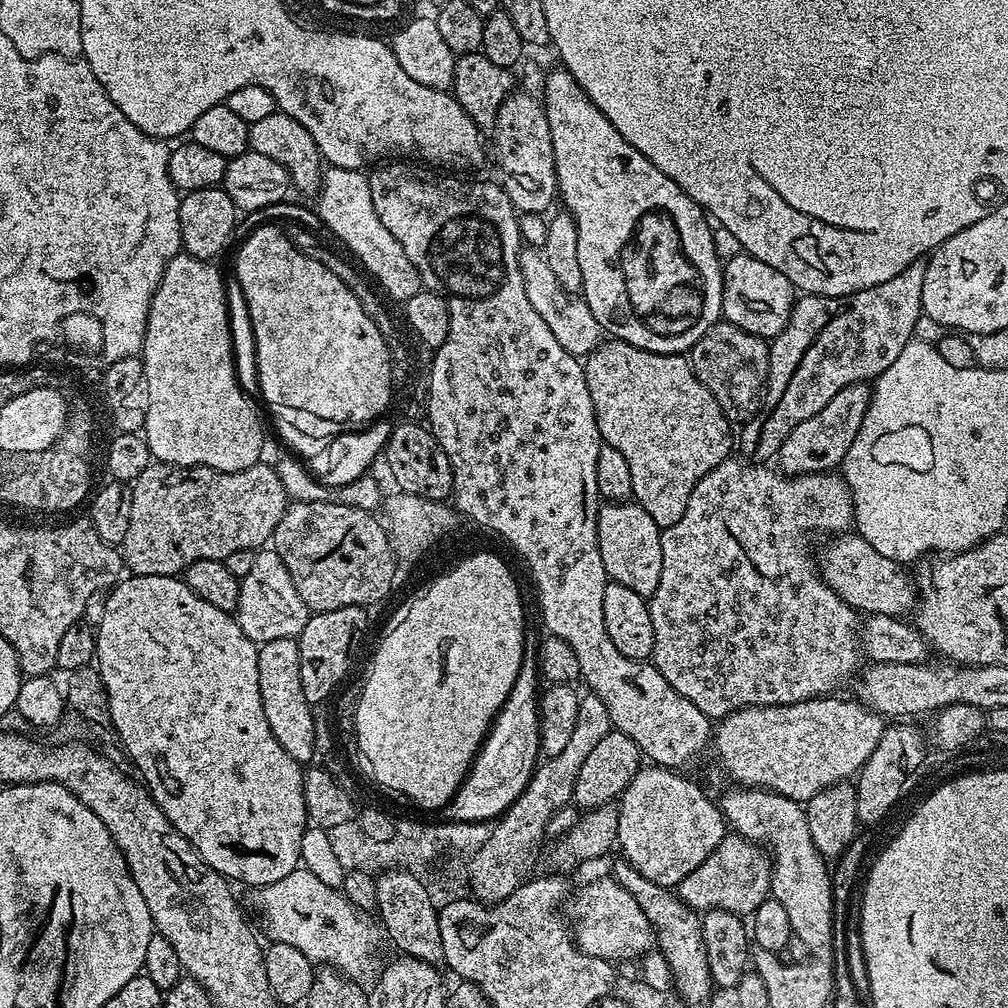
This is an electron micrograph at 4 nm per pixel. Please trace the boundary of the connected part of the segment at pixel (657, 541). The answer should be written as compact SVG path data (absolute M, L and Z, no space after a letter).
M608 502L601 505L596 515L598 530L598 554L602 554L602 566L613 584L621 584L634 590L639 596L651 598L662 578L662 529L635 502Z

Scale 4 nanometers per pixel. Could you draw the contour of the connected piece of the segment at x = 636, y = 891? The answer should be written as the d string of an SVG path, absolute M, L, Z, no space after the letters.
M623 858L617 860L611 875L623 888L630 890L630 894L634 894L634 902L642 906L642 914L650 918L655 935L658 937L658 950L669 964L675 995L688 1006L706 1003L708 995L714 992L714 985L706 962L701 917L695 910L689 908L675 891L642 878L642 874L638 874L638 870L634 870L634 866L630 866L627 860Z

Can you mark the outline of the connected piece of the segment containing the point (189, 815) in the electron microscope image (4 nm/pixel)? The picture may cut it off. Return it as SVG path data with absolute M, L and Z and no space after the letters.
M129 575L127 579L121 579L107 593L109 596L104 604L104 613L100 616L100 628L98 624L95 629L94 664L106 686L112 715L111 727L116 728L129 758L144 775L143 783L152 793L154 802L158 802L162 814L166 814L168 821L192 843L194 850L210 867L218 870L218 874L222 874L230 882L241 880L244 884L256 884L255 886L286 878L286 874L290 874L301 863L299 843L302 842L305 829L309 827L306 802L302 794L304 768L297 760L290 758L290 754L286 754L286 750L278 746L278 738L270 734L270 726L262 710L262 694L258 690L258 645L246 638L246 634L242 634L235 615L218 610L218 606L210 606L210 602L202 602L202 598L198 598L198 594L194 594L194 590L190 590L183 579L174 576L133 575Z

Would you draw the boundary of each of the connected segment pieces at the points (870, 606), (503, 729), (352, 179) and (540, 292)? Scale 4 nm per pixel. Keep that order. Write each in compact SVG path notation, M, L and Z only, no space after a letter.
M840 534L829 540L832 541L821 552L820 549L818 552L820 577L828 583L830 590L834 590L834 594L841 596L849 606L856 609L857 613L871 614L873 616L886 614L887 616L904 618L915 609L918 603L918 588L913 577L911 580L904 573L907 572L905 565L878 554L878 550L874 550L874 546L870 546L870 542L866 542L858 534Z
M525 655L522 666L518 670L518 678L506 698L506 702L500 707L496 719L476 757L469 768L460 788L452 795L452 799L446 805L447 819L462 824L478 824L492 822L504 815L504 811L515 802L527 786L528 780L536 770L540 751L540 710L538 707L538 660L535 655Z
M329 167L323 173L322 183L318 189L319 196L320 216L324 219L325 226L357 256L355 259L362 265L363 271L381 289L384 287L397 302L409 300L415 292L421 291L420 275L417 274L410 258L406 258L406 250L402 250L394 234L390 234L390 230L382 226L374 210L368 176L363 171L355 168Z
M531 246L521 247L520 269L522 270L522 282L526 282L526 298L530 298L530 306L550 326L554 338L558 338L562 350L577 358L587 358L591 352L596 351L602 340L600 323L590 314L590 306L586 306L583 295L567 292L558 282L554 270L546 263L543 251Z

